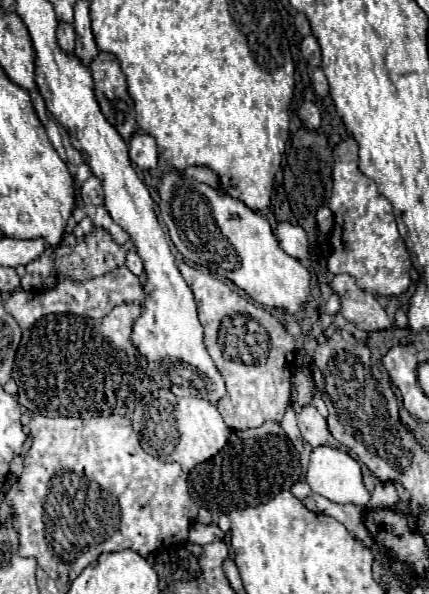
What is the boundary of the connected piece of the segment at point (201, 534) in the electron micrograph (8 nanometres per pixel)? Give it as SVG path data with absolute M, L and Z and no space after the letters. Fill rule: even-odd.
M195 524L189 532L189 540L195 542L195 544L213 544L213 542L219 542L225 538L225 532L217 526L217 524L209 524L209 526L203 526L203 524Z

